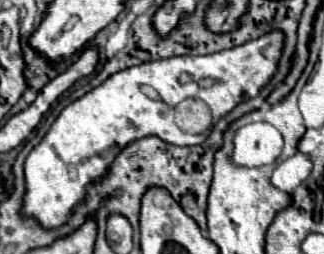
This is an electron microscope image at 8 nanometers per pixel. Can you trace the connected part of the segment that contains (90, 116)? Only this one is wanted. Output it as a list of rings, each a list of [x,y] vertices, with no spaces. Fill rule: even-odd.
[[[269,32],[257,40],[215,54],[145,62],[109,76],[103,84],[65,106],[43,140],[29,152],[23,166],[25,196],[21,216],[37,220],[43,230],[63,226],[69,220],[69,214],[73,214],[73,208],[85,202],[89,186],[109,174],[113,158],[139,138],[157,136],[175,146],[195,146],[205,142],[209,136],[207,132],[191,136],[177,128],[173,120],[175,106],[185,98],[199,98],[211,106],[213,122],[217,122],[239,102],[259,94],[277,70],[281,48],[283,34]],[[143,88],[153,90],[153,94],[149,96]]]

